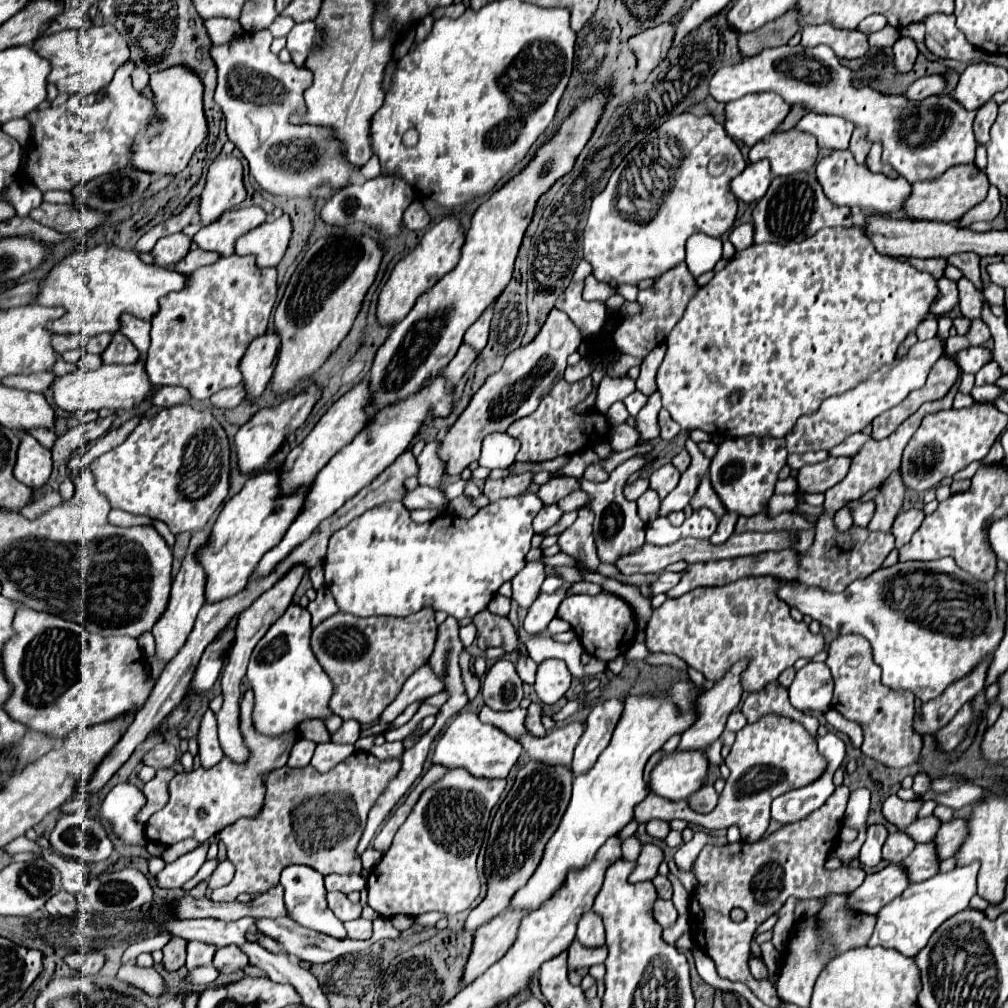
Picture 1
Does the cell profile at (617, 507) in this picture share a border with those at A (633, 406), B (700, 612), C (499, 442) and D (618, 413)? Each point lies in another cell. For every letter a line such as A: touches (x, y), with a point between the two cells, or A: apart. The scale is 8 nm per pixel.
A: apart
B: apart
C: apart
D: apart

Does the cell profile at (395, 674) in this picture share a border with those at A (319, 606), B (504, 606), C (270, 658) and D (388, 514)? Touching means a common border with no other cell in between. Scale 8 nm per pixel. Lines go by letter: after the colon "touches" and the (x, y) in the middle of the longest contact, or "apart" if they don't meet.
A: touches (325, 619)
B: apart
C: touches (323, 669)
D: touches (385, 614)

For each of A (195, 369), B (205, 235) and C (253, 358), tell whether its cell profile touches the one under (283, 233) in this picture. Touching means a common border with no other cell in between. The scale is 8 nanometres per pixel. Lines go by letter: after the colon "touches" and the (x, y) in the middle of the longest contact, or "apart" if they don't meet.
A: touches (255, 260)
B: touches (247, 232)
C: apart

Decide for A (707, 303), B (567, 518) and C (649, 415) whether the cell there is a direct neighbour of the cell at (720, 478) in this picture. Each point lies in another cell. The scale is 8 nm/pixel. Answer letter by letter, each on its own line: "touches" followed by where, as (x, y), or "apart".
A: touches (754, 435)
B: apart
C: apart

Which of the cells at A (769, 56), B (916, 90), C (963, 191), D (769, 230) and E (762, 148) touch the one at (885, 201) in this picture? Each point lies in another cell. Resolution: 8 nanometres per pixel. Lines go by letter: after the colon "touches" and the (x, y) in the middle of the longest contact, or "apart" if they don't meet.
A: touches (905, 178)
B: apart
C: touches (908, 197)
D: touches (825, 194)
E: touches (816, 162)

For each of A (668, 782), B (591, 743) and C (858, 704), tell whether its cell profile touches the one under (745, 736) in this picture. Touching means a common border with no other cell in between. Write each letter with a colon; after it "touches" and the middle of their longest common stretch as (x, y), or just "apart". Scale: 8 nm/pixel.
A: touches (665, 798)
B: apart
C: apart

